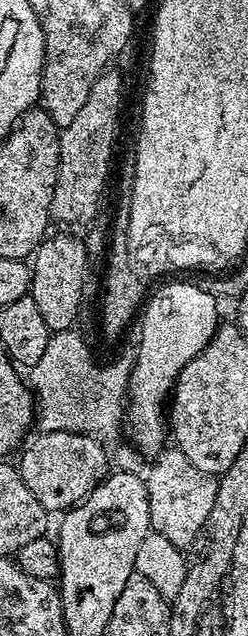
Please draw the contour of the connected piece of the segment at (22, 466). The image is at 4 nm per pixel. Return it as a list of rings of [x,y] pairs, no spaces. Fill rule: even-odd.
[[[42,432],[36,436],[21,449],[17,457],[18,473],[24,486],[28,486],[47,514],[65,513],[82,503],[92,489],[106,479],[108,452],[102,449],[105,448],[103,441],[94,436],[85,436],[83,432]]]

